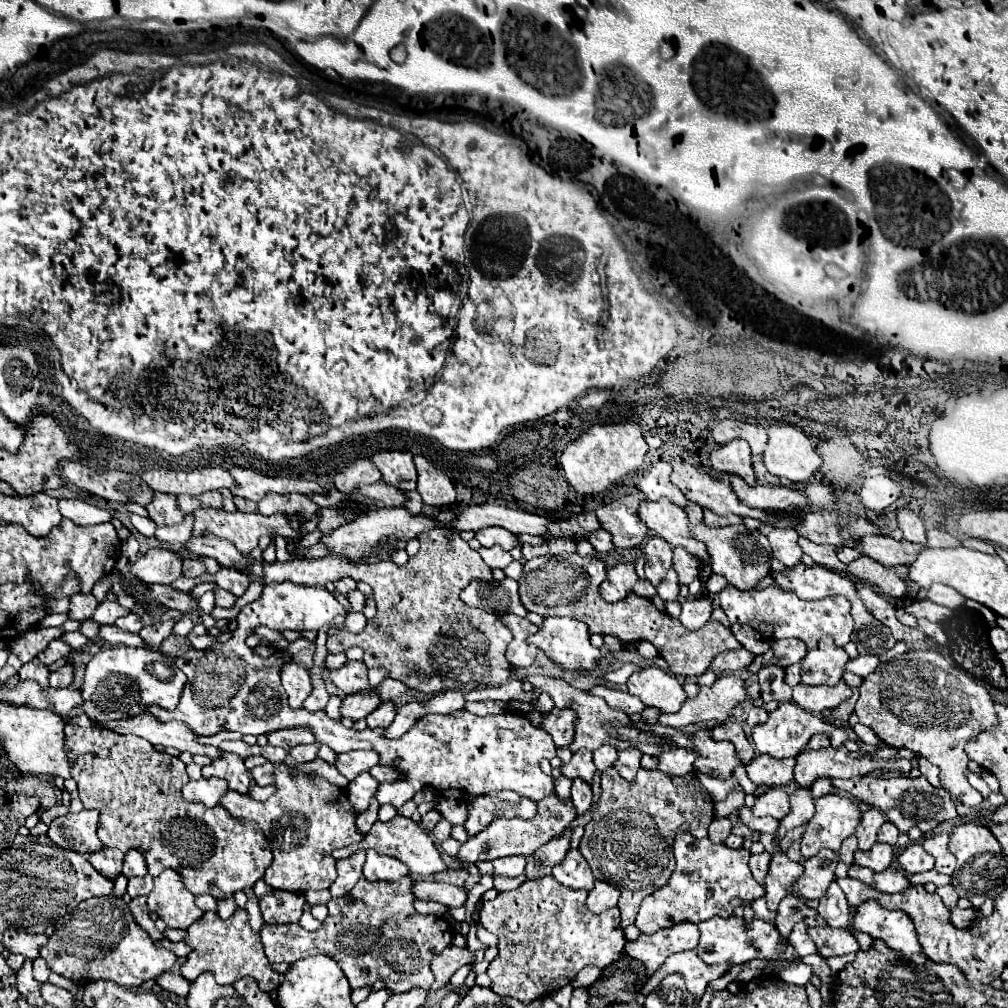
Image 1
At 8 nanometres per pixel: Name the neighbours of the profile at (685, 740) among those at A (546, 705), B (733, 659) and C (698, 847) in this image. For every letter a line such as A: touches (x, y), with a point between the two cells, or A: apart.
A: touches (549, 695)
B: apart
C: apart

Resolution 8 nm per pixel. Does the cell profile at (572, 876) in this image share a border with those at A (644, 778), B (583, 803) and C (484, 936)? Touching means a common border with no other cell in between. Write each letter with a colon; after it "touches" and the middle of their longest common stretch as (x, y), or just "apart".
A: touches (587, 863)
B: apart
C: apart

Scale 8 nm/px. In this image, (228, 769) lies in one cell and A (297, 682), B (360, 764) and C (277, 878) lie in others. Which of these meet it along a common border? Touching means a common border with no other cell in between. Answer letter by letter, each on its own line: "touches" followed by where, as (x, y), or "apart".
A: apart
B: apart
C: touches (238, 792)

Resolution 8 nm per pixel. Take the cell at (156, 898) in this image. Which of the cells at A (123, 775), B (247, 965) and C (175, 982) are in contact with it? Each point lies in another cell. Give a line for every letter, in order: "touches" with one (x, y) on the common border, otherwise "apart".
A: touches (182, 878)
B: touches (196, 921)
C: apart

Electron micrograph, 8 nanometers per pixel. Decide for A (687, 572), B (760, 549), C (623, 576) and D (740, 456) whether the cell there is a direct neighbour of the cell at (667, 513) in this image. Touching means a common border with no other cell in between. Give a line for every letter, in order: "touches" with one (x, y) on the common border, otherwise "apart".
A: touches (688, 552)
B: touches (703, 543)
C: apart
D: apart

